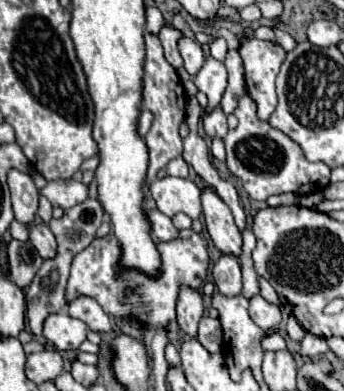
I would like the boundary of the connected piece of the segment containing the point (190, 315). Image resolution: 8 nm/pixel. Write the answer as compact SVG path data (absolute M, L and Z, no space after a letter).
M181 289L177 301L177 323L179 329L185 331L189 337L197 337L197 323L203 315L201 295L193 289Z

